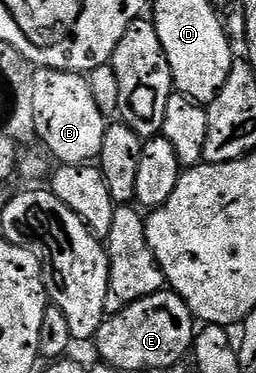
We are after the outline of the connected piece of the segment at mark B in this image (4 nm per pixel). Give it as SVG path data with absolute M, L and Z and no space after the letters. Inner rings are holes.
M49 67L33 70L31 75L34 89L34 129L38 143L41 143L56 158L57 164L78 165L79 163L92 163L99 160L102 153L102 137L106 137L109 120L102 113L102 109L98 109L98 105L94 102L94 96L90 94L90 85L87 78L79 71L63 71Z

